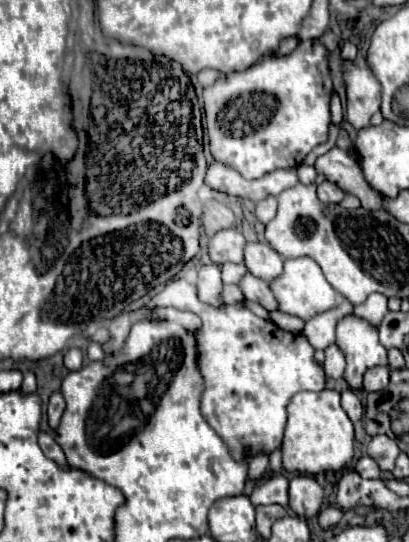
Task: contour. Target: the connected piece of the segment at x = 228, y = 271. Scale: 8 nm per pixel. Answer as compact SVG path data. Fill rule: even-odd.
M223 264L221 266L221 280L225 284L237 284L239 276L243 276L243 272L247 272L247 268L243 264Z

